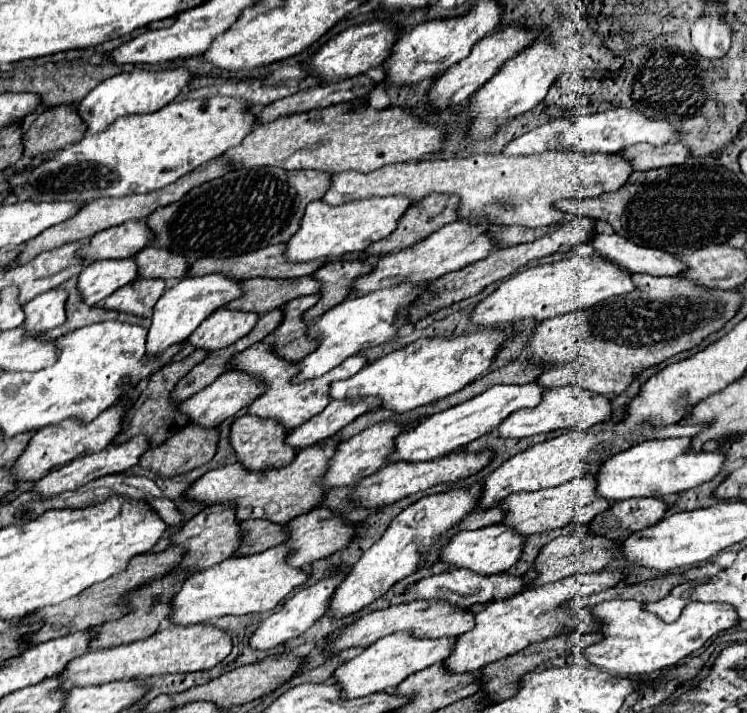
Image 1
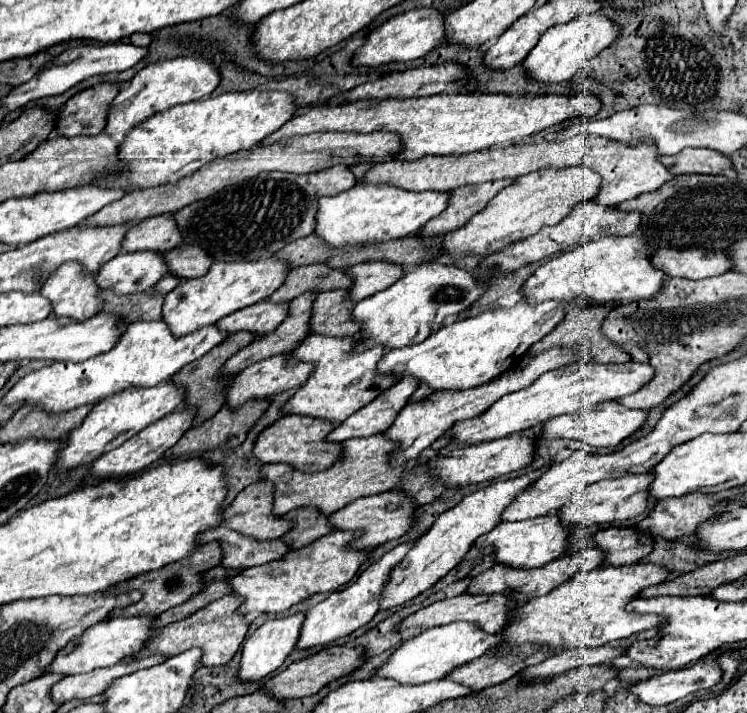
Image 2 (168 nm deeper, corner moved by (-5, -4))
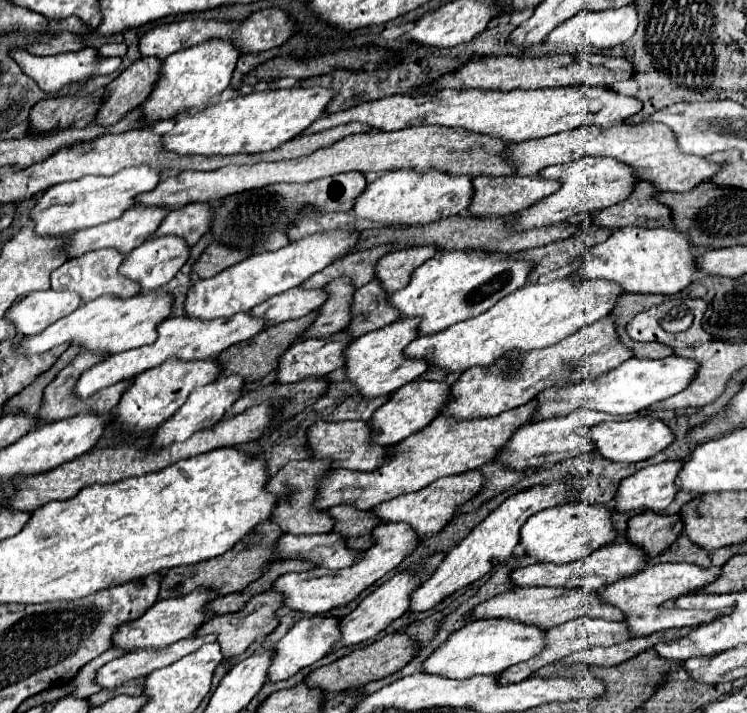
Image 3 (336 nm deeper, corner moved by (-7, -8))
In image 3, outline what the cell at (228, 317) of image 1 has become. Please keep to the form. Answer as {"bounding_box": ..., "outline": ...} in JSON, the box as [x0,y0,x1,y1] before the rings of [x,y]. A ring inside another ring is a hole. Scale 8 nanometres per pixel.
{"bounding_box":[251,285,325,325],"outline":[[[299,285],[259,303],[251,311],[251,315],[267,317],[269,325],[277,325],[289,319],[299,319],[319,309],[323,303],[325,303],[325,289],[305,289]]]}

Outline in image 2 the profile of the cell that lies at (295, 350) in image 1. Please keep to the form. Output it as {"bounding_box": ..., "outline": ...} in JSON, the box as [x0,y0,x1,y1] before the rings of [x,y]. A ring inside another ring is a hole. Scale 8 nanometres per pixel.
{"bounding_box":[309,289,361,337],"outline":[[[345,289],[319,293],[313,301],[313,313],[309,321],[311,335],[327,335],[327,337],[351,337],[361,325],[351,321],[353,303],[347,299]]]}

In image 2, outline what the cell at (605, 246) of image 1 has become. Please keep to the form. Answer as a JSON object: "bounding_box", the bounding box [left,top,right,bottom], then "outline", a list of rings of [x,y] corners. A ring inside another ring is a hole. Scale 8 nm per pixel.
{"bounding_box":[651,249,731,279],"outline":[[[659,249],[651,255],[651,261],[667,277],[685,279],[715,277],[731,269],[731,261],[725,253],[703,249]]]}

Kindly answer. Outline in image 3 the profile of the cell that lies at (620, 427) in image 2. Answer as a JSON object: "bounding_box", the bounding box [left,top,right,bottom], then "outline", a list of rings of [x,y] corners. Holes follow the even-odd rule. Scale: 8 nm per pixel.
{"bounding_box":[591,417,675,463],"outline":[[[635,417],[635,419],[627,419],[627,421],[601,423],[595,429],[591,429],[591,437],[593,437],[595,445],[597,445],[597,451],[605,459],[609,459],[609,461],[623,461],[623,463],[647,461],[653,455],[657,455],[663,449],[667,449],[675,441],[675,435],[669,429],[669,425],[665,425],[663,421],[653,419],[653,417]]]}

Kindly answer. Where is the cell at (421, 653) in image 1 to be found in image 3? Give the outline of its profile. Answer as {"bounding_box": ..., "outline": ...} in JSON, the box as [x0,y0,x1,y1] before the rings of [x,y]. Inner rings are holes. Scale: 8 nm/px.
{"bounding_box":[425,617,545,679],"outline":[[[495,617],[477,619],[455,631],[425,663],[425,673],[439,673],[451,679],[467,679],[473,675],[497,675],[509,665],[517,665],[545,649],[545,631],[539,625],[525,625],[521,621]]]}

